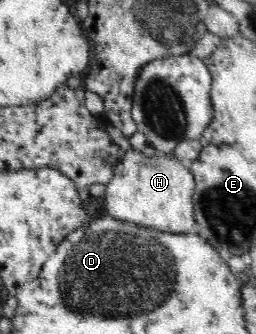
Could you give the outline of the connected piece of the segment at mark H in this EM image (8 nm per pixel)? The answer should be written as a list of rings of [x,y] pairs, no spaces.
[[[128,149],[120,156],[112,180],[107,182],[104,206],[106,214],[116,220],[132,222],[170,234],[196,231],[193,212],[195,178],[172,153],[146,157],[144,153]]]

